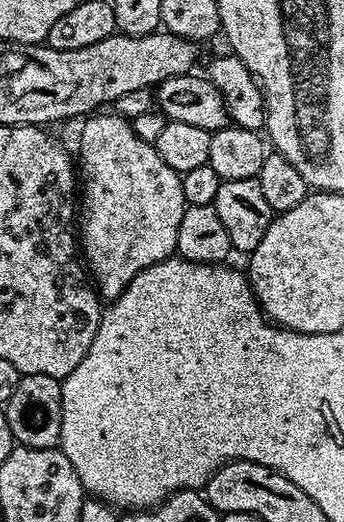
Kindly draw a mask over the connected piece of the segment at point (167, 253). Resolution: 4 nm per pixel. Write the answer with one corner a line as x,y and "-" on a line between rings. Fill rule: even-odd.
107,110
102,114
88,115
82,124
79,156
77,152
82,172
81,252
97,285
98,295
110,302
122,294
125,286
129,286
129,282
133,282
141,270
176,255
177,230
181,230
181,218
188,204
181,190
182,175
165,166
165,158
157,154
154,144
141,142
141,138
137,138
130,119

